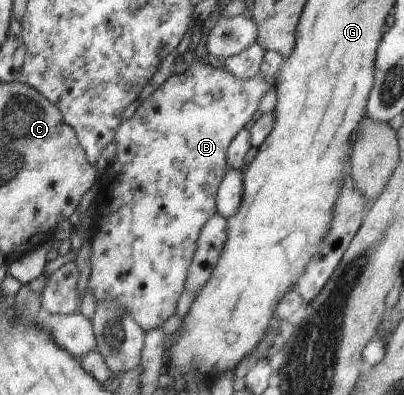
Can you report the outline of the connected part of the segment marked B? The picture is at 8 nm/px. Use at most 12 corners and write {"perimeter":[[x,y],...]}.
{"perimeter":[[194,62],[116,131],[96,303],[176,313],[275,80]]}

